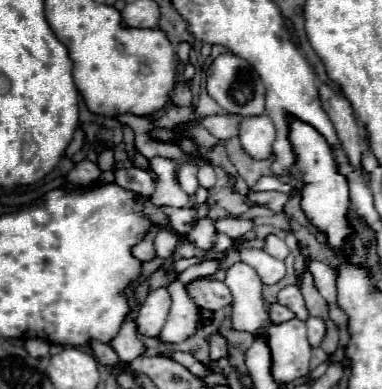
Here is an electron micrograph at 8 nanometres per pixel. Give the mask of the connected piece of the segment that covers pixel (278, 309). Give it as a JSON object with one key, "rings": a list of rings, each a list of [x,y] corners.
{"rings":[[[271,304],[269,306],[269,314],[271,314],[273,322],[285,322],[285,320],[293,318],[293,312],[283,304]]]}

